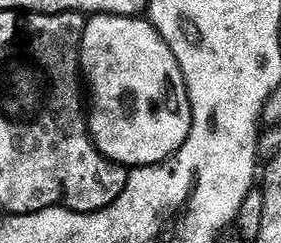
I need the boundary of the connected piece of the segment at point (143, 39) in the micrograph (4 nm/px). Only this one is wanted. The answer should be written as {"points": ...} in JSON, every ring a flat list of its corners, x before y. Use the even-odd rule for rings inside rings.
{"points":[[90,16,79,49,80,68,89,81,93,105,88,127,97,149,120,167,134,169,164,163,177,154,191,132,187,82,173,49,146,18]]}

